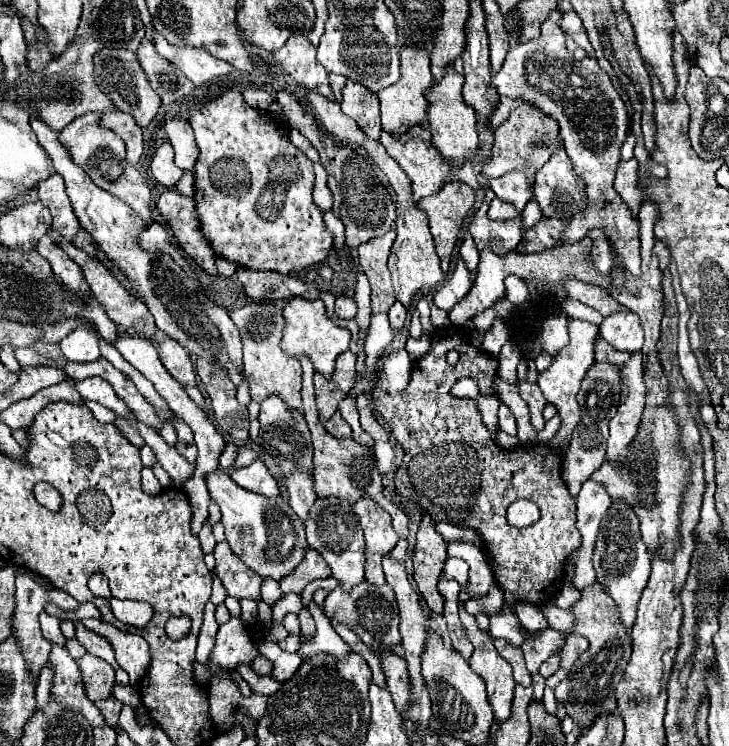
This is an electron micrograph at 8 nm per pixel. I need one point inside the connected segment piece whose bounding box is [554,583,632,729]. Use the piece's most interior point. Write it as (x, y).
(588, 691)

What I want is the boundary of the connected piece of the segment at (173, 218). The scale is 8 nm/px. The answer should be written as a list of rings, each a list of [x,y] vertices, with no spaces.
[[[164,191],[156,201],[156,207],[172,227],[178,245],[208,273],[216,273],[218,255],[208,245],[204,233],[200,231],[200,221],[196,217],[196,203],[192,197],[184,197],[178,191]]]

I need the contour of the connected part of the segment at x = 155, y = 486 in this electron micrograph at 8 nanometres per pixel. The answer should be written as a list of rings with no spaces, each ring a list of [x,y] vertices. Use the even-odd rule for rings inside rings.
[[[148,467],[142,469],[142,489],[144,489],[146,493],[150,493],[150,495],[156,495],[156,493],[162,491],[158,479],[152,475],[152,471],[150,471]]]

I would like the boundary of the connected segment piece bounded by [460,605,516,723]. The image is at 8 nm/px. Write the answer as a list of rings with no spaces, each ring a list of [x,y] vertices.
[[[460,605],[460,621],[462,621],[464,629],[466,629],[466,637],[468,637],[470,643],[474,645],[474,653],[472,653],[468,665],[470,665],[472,671],[478,673],[478,675],[484,679],[484,683],[486,683],[488,701],[490,701],[490,705],[492,705],[492,709],[494,709],[494,721],[496,721],[496,723],[504,723],[504,719],[508,719],[508,715],[510,715],[510,711],[512,711],[512,697],[514,697],[514,687],[516,687],[516,683],[514,683],[514,679],[512,679],[512,667],[496,653],[496,649],[494,649],[494,645],[492,645],[490,633],[480,631],[478,625],[476,625],[476,619],[474,619],[472,615],[468,615],[462,605]]]

